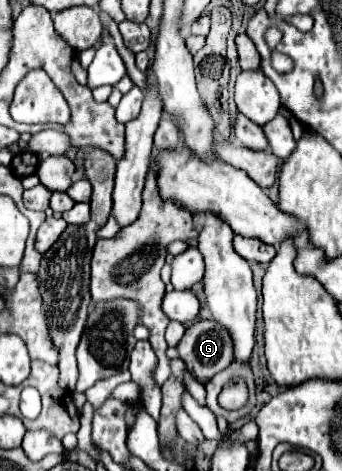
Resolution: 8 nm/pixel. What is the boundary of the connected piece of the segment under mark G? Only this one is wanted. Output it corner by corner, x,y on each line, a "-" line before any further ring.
196,321
190,325
176,349
190,375
200,383
208,383
232,363
232,339
214,321

